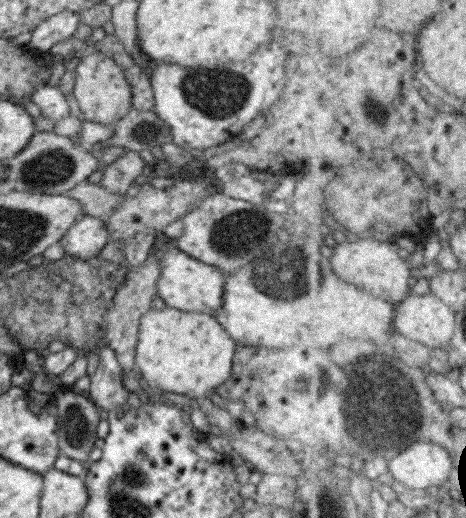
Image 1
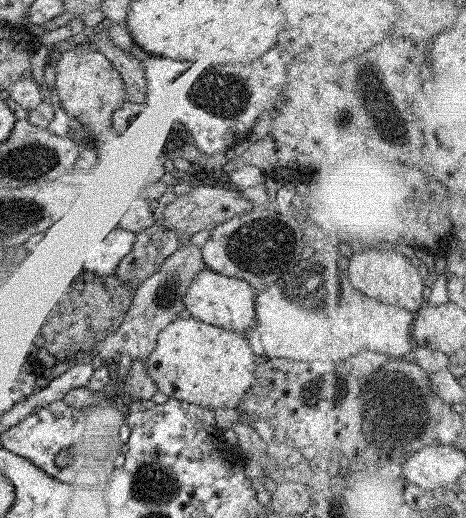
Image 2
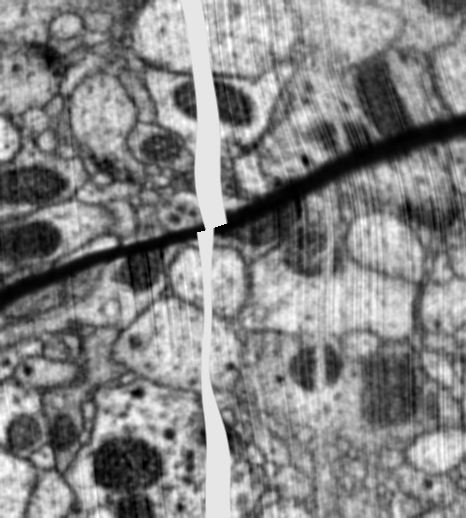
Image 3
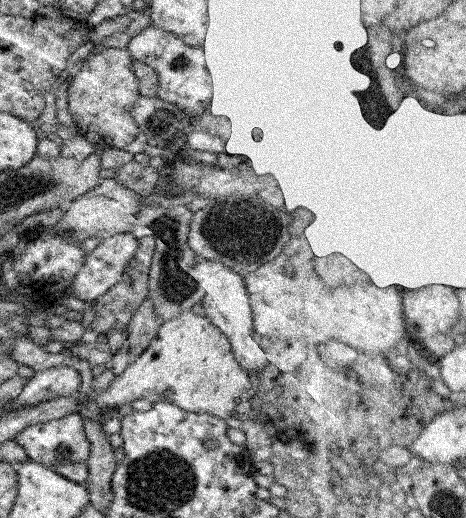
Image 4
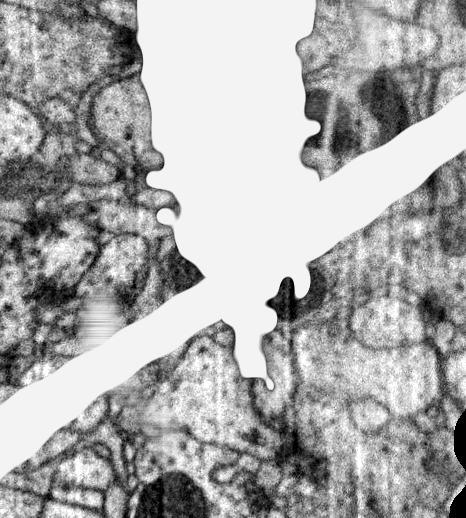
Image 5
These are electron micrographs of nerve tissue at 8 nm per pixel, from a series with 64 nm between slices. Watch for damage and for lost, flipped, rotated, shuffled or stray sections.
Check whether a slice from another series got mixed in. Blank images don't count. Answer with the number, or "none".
none

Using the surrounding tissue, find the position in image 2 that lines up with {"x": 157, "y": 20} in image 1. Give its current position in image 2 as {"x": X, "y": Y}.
{"x": 153, "y": 17}

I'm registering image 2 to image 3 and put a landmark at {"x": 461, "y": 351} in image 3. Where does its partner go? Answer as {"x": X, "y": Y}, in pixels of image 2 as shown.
{"x": 462, "y": 368}

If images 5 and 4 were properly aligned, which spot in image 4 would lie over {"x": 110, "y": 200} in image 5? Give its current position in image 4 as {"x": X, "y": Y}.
{"x": 102, "y": 200}

